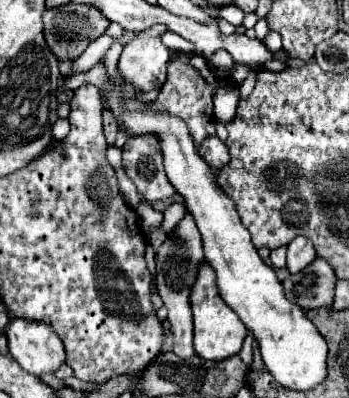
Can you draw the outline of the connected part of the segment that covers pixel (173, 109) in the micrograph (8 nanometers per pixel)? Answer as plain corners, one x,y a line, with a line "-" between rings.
178,54
176,60
168,64
168,78
160,90
160,96
152,102
154,108
168,112
170,116
178,116
184,122
188,122
188,128
196,140
196,146
200,144
200,138
206,136
206,126
212,122
212,96
218,88
218,80
212,74
208,62
198,54

